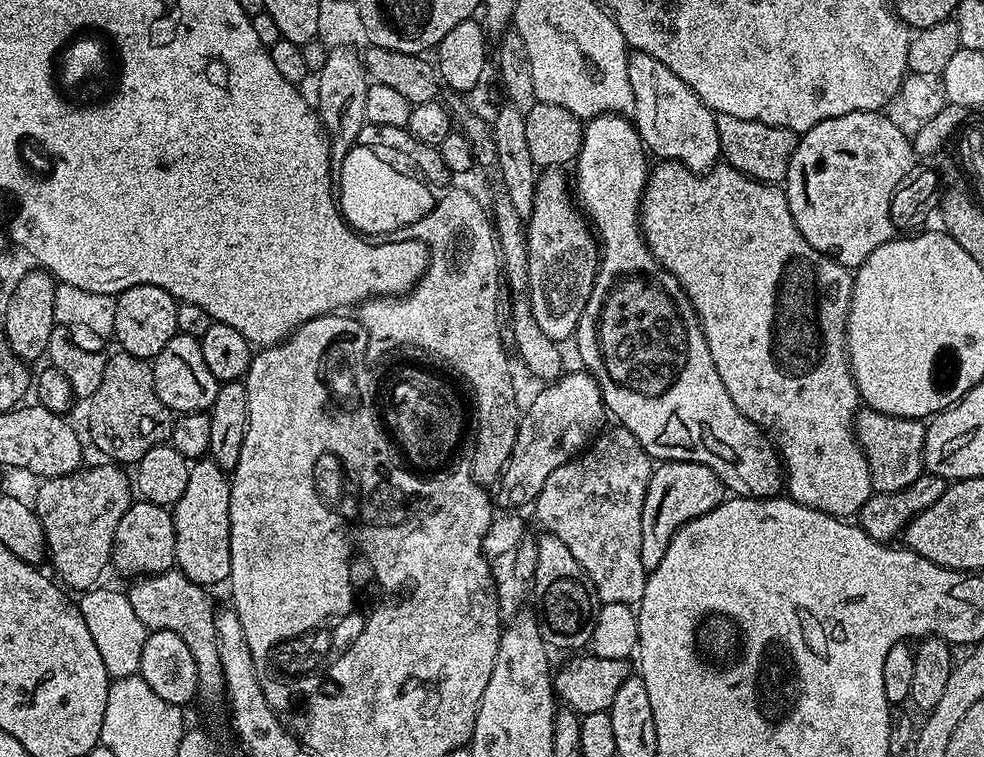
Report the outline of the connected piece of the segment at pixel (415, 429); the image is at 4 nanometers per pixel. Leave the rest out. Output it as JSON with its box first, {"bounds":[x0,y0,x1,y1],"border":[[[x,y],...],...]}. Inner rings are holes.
{"bounds":[382,368,464,470],"border":[[[420,368],[402,369],[385,386],[382,419],[403,459],[416,470],[436,470],[447,465],[444,463],[464,436],[464,408],[455,390],[442,377]]]}

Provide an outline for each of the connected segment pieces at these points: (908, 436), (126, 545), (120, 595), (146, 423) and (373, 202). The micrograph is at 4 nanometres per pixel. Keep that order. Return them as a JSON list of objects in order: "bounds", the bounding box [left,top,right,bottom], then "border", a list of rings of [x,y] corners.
[{"bounds":[854,406,927,493],"border":[[[864,406],[856,413],[854,431],[869,464],[873,493],[902,490],[925,471],[923,447],[926,446],[927,430],[924,420],[882,414],[878,410]]]},{"bounds":[111,499,176,578],"border":[[[137,499],[129,504],[118,530],[114,530],[111,567],[125,572],[128,578],[157,576],[176,568],[176,543],[171,511],[165,505],[152,504],[149,500]]]},{"bounds":[79,587,148,679],"border":[[[104,587],[89,588],[79,597],[80,613],[86,627],[90,629],[90,638],[94,638],[94,646],[98,646],[98,654],[102,654],[102,663],[109,677],[124,679],[135,676],[140,670],[142,646],[146,646],[148,628],[138,618],[138,614],[134,614],[134,606],[130,606],[123,591],[115,592],[112,588]]]},{"bounds":[87,350,174,466],"border":[[[123,350],[113,351],[109,355],[106,366],[102,370],[102,383],[98,390],[87,401],[88,404],[88,436],[92,444],[101,452],[101,457],[115,462],[120,466],[132,466],[146,454],[155,444],[165,443],[172,434],[172,421],[174,414],[158,398],[154,390],[154,374],[149,361],[138,358],[134,354]]]},{"bounds":[338,145,436,236],"border":[[[353,145],[338,164],[338,207],[353,231],[364,236],[409,229],[433,209],[436,194],[428,182],[388,162],[377,149]]]}]

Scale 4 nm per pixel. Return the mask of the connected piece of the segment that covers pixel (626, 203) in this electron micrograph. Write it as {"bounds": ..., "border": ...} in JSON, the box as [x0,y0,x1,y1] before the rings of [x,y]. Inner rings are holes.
{"bounds":[574,112,785,500],"border":[[[607,112],[605,116],[596,116],[593,120],[587,121],[584,126],[584,137],[580,153],[574,161],[576,168],[576,182],[574,178],[574,196],[582,209],[589,225],[594,229],[599,243],[599,268],[597,276],[594,278],[594,286],[590,291],[589,301],[582,312],[581,320],[578,322],[574,343],[576,342],[576,352],[580,355],[583,371],[589,372],[600,387],[600,393],[604,399],[604,407],[609,413],[616,415],[615,423],[621,428],[630,430],[634,438],[646,450],[646,454],[652,457],[653,461],[663,462],[665,460],[681,460],[682,462],[698,462],[704,464],[723,482],[725,489],[736,496],[752,496],[756,500],[765,498],[776,498],[781,495],[785,487],[785,473],[782,471],[782,461],[773,443],[765,433],[760,431],[758,425],[750,422],[734,406],[734,398],[726,394],[726,386],[722,386],[722,378],[718,378],[718,370],[714,367],[714,358],[710,354],[710,346],[706,342],[706,334],[700,325],[700,319],[696,316],[696,311],[692,305],[692,300],[684,293],[683,286],[654,258],[654,254],[648,249],[648,243],[644,240],[644,231],[640,229],[640,199],[644,196],[644,187],[648,185],[648,174],[650,171],[649,153],[646,151],[643,141],[633,121],[626,116],[617,116],[615,112]]]}

